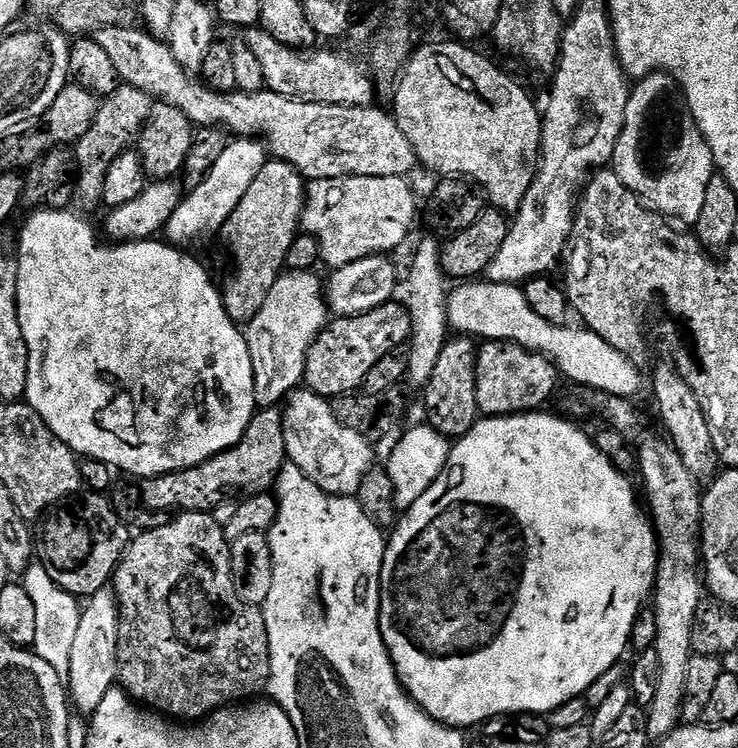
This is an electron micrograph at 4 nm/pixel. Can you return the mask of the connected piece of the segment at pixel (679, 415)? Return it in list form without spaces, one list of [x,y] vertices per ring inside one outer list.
[[[665,362],[657,366],[656,373],[652,376],[652,392],[656,395],[656,412],[668,431],[667,439],[682,458],[686,470],[694,473],[701,485],[712,484],[720,475],[722,465],[718,450],[714,450],[714,442],[710,438],[710,422],[706,422],[706,414],[702,414],[702,406],[694,390],[686,386],[686,382],[671,363]]]

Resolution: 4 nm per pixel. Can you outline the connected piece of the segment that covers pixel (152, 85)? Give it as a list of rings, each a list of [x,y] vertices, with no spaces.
[[[136,26],[123,28],[101,28],[95,33],[95,40],[102,50],[114,61],[114,70],[118,70],[121,81],[148,93],[159,103],[178,106],[182,114],[193,126],[219,126],[237,137],[263,138],[267,151],[275,159],[285,160],[290,166],[299,170],[305,181],[318,179],[341,179],[343,176],[381,176],[394,178],[407,177],[418,161],[414,154],[414,146],[406,142],[406,134],[398,126],[395,115],[391,111],[383,112],[377,106],[346,106],[345,104],[315,104],[302,102],[280,96],[276,92],[215,92],[186,71],[174,58],[171,47],[163,39],[157,38],[147,31],[139,32]]]

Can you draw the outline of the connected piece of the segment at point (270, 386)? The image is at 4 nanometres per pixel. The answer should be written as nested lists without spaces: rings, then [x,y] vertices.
[[[312,270],[285,271],[274,282],[262,310],[246,325],[250,362],[254,366],[254,394],[260,408],[277,407],[301,387],[310,346],[330,322],[326,284],[316,274]]]

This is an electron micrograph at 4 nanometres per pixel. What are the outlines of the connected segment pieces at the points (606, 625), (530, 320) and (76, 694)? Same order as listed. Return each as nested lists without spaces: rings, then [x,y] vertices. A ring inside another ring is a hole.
[[[537,410],[526,412],[515,416],[493,416],[491,418],[481,418],[476,421],[476,425],[468,431],[465,436],[459,437],[452,444],[452,454],[443,474],[414,502],[411,508],[407,509],[399,517],[390,539],[387,541],[384,550],[384,566],[382,568],[382,578],[380,579],[380,629],[382,638],[388,647],[390,658],[394,662],[397,674],[400,675],[400,683],[408,691],[412,701],[421,708],[428,716],[433,716],[442,724],[447,724],[450,728],[457,730],[469,730],[477,724],[483,726],[496,716],[515,716],[517,714],[547,714],[553,712],[558,706],[566,702],[583,697],[587,693],[588,687],[598,679],[606,670],[617,667],[621,663],[620,655],[624,648],[629,647],[628,639],[634,626],[634,618],[639,614],[640,609],[645,607],[644,600],[653,595],[656,587],[656,562],[658,559],[658,541],[656,539],[656,529],[652,527],[651,519],[642,511],[642,504],[636,501],[636,492],[632,489],[632,484],[627,475],[621,473],[611,464],[610,458],[606,456],[596,445],[595,439],[591,435],[584,433],[579,423],[573,422],[563,415],[555,414],[551,416],[548,410]]]
[[[464,282],[448,293],[448,323],[457,333],[481,341],[498,340],[517,344],[528,352],[537,352],[556,365],[557,373],[573,385],[597,388],[606,394],[636,398],[640,392],[640,372],[637,361],[614,350],[610,342],[598,338],[583,326],[554,326],[546,318],[534,314],[526,302],[523,287],[515,284]]]
[[[111,587],[98,590],[87,597],[83,605],[78,634],[75,635],[73,654],[70,656],[67,683],[74,708],[85,714],[91,714],[102,706],[102,698],[117,683],[116,655],[120,649],[120,610],[115,591]]]

